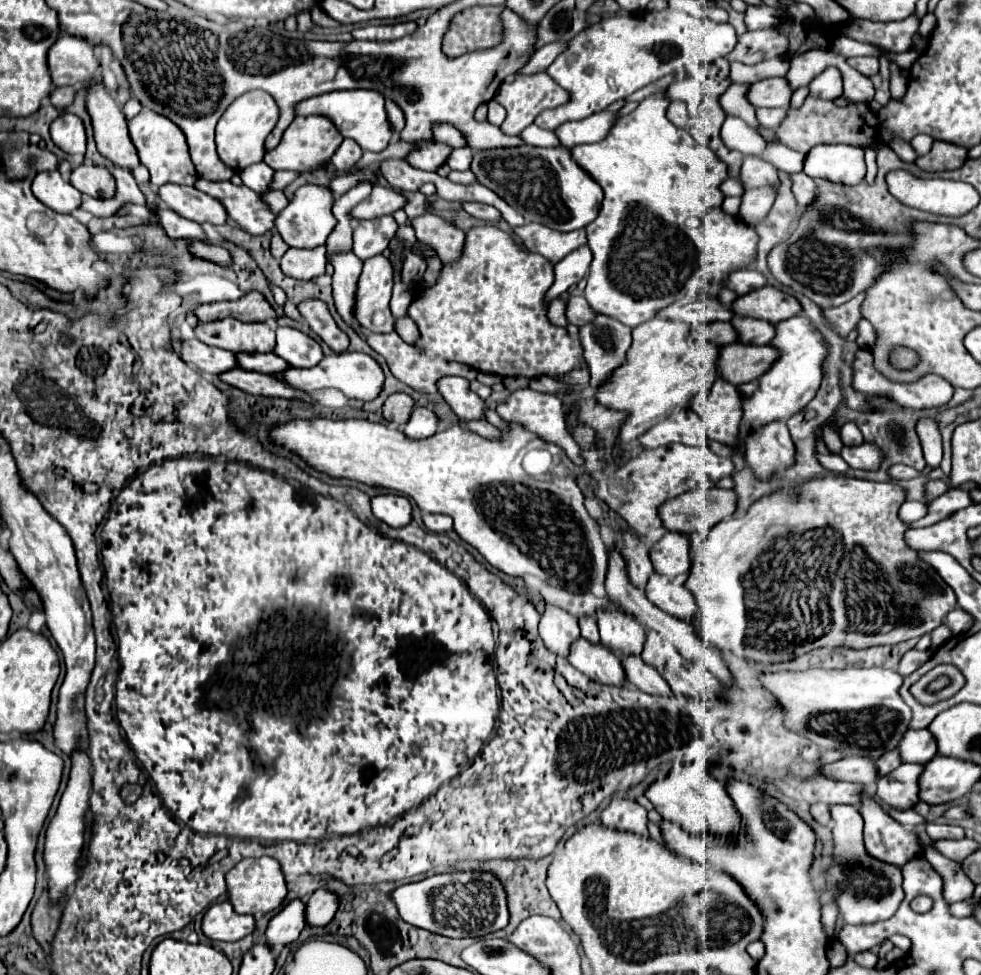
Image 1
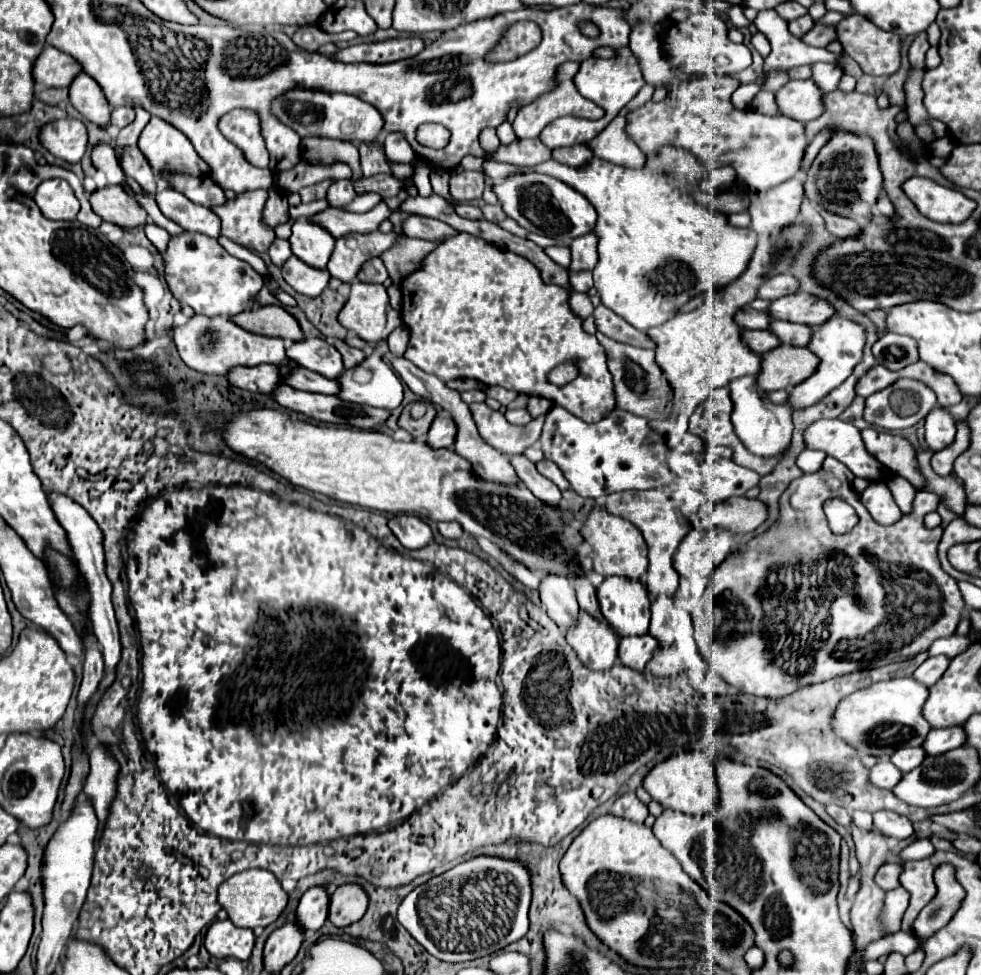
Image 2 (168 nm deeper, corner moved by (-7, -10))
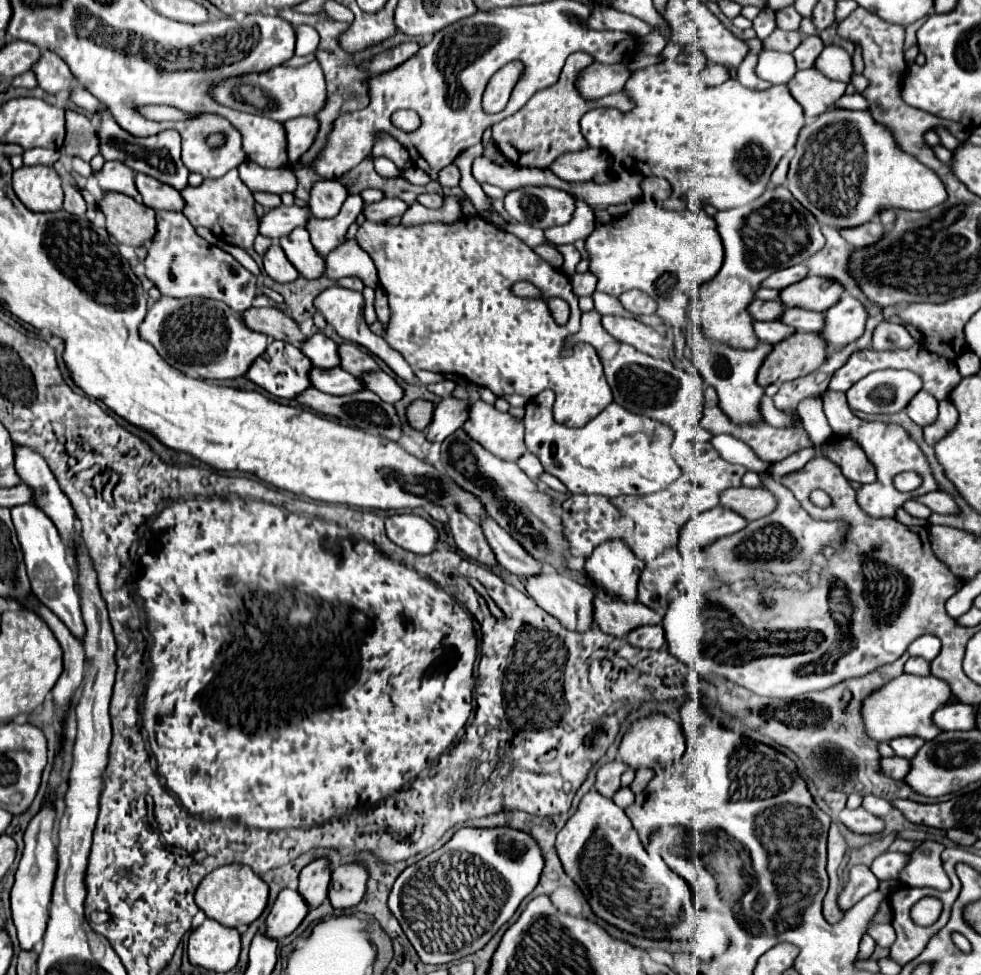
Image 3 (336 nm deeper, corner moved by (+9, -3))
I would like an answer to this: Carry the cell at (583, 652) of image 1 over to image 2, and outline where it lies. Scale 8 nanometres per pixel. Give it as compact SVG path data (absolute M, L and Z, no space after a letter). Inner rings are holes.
M580 612L578 624L566 634L568 644L574 648L578 660L596 672L610 670L618 660L618 638L608 630L606 622L596 622Z

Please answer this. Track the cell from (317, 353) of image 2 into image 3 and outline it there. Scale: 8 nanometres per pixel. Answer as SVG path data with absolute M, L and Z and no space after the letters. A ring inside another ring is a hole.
M314 333L312 337L308 337L300 349L304 349L304 353L312 359L312 363L316 367L330 369L330 367L338 367L340 365L338 343L334 343L332 339L328 339L322 333Z

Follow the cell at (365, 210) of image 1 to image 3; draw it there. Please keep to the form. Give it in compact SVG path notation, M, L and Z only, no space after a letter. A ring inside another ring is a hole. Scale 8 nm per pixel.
M280 205L276 209L266 211L262 219L258 217L258 233L268 239L280 239L282 235L288 235L288 231L296 227L304 227L308 217L310 217L310 209L298 205L292 207Z

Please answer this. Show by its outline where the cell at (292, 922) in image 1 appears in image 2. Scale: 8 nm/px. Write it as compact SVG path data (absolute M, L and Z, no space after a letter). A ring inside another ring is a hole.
M312 888L308 890L298 904L296 910L296 922L298 926L308 930L318 930L328 918L328 892L324 888Z

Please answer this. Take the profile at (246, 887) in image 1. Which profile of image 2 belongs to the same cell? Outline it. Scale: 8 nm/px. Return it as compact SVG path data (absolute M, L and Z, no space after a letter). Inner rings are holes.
M244 870L234 874L232 878L228 878L220 890L218 890L218 902L222 904L222 908L228 912L228 918L240 926L240 928L256 928L262 926L266 928L268 924L276 922L276 918L284 912L286 902L288 902L288 894L282 890L278 878L270 872L270 870Z

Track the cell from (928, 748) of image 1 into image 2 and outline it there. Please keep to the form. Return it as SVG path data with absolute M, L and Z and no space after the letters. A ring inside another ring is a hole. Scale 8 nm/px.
M952 726L948 730L930 730L922 748L924 748L926 756L938 756L938 754L946 754L962 744L964 744L964 730L960 726Z

